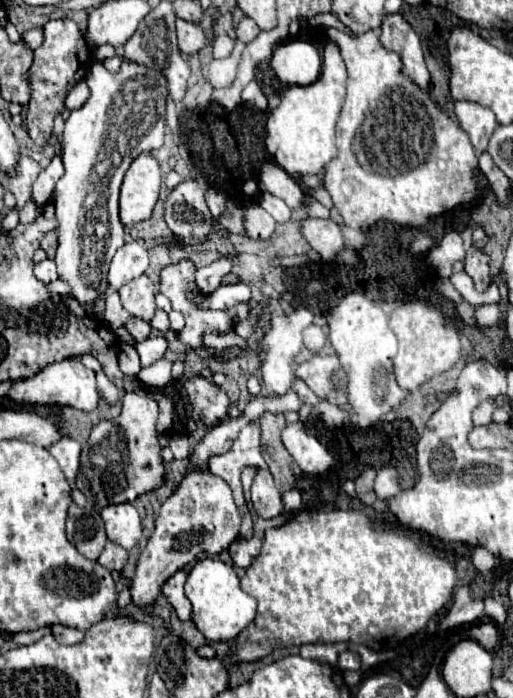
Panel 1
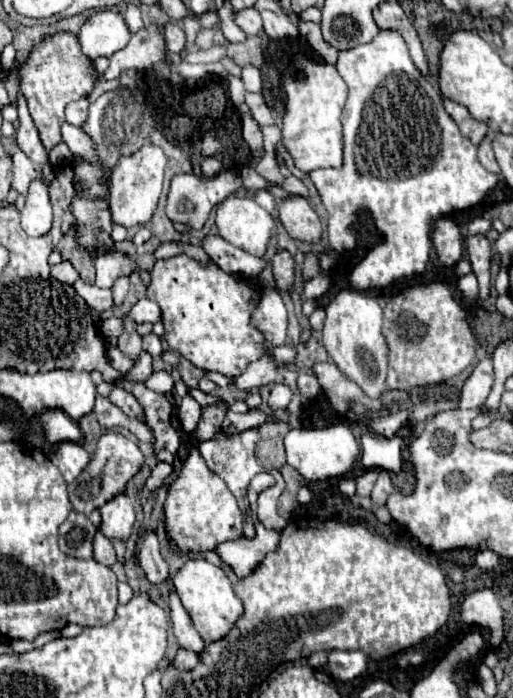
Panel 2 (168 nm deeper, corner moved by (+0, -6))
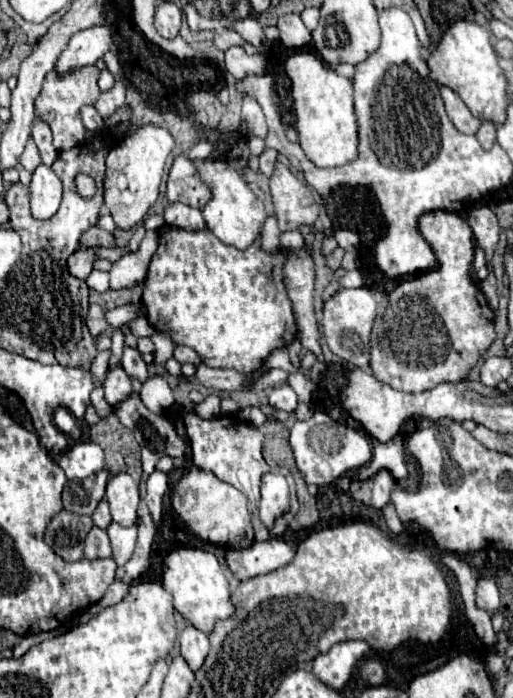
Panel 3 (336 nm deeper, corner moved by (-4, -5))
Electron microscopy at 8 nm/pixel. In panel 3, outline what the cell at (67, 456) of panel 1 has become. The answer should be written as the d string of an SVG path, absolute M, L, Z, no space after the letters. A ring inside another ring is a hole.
M74 443L60 455L58 465L68 479L84 479L104 469L104 451L96 443Z

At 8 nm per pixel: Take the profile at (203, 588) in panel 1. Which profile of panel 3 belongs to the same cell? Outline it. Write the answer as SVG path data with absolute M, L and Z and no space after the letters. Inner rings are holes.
M174 549L162 557L162 587L172 593L174 609L196 629L210 633L214 623L234 613L228 581L214 553L204 549Z

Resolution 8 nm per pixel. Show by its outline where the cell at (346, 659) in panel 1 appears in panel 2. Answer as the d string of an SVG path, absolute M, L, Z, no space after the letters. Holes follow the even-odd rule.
M332 650L328 656L328 672L340 680L352 680L366 670L368 658L358 650Z

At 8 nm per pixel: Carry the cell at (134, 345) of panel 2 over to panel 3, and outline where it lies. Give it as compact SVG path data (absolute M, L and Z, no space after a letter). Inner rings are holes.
M124 347L122 367L124 367L124 371L126 371L130 377L138 379L140 383L144 383L144 381L150 377L150 375L148 375L148 371L146 371L146 363L144 363L144 359L142 359L142 355L140 355L140 351L138 351L138 349Z

